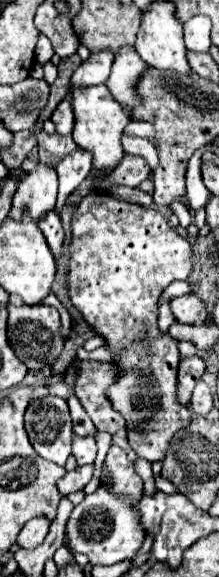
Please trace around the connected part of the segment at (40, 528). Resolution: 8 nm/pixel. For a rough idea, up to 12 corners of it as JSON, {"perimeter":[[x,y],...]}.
{"perimeter":[[30,519],[16,543],[22,549],[36,549],[44,541],[48,519]]}

